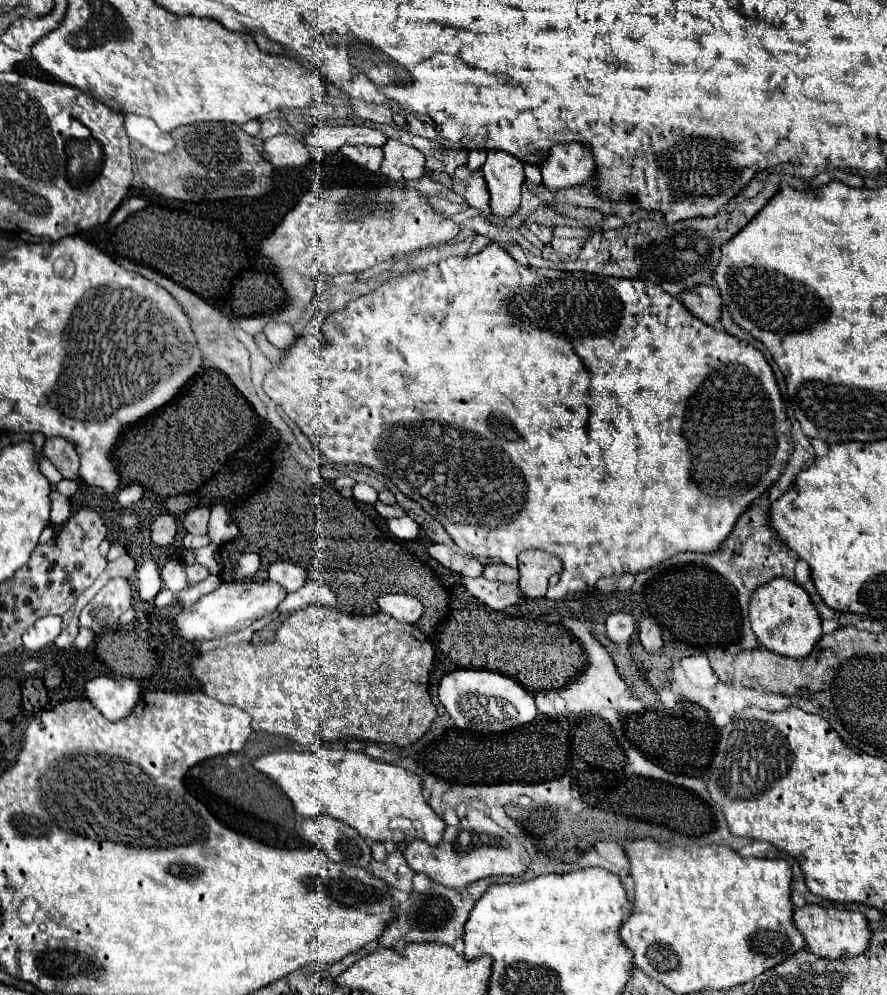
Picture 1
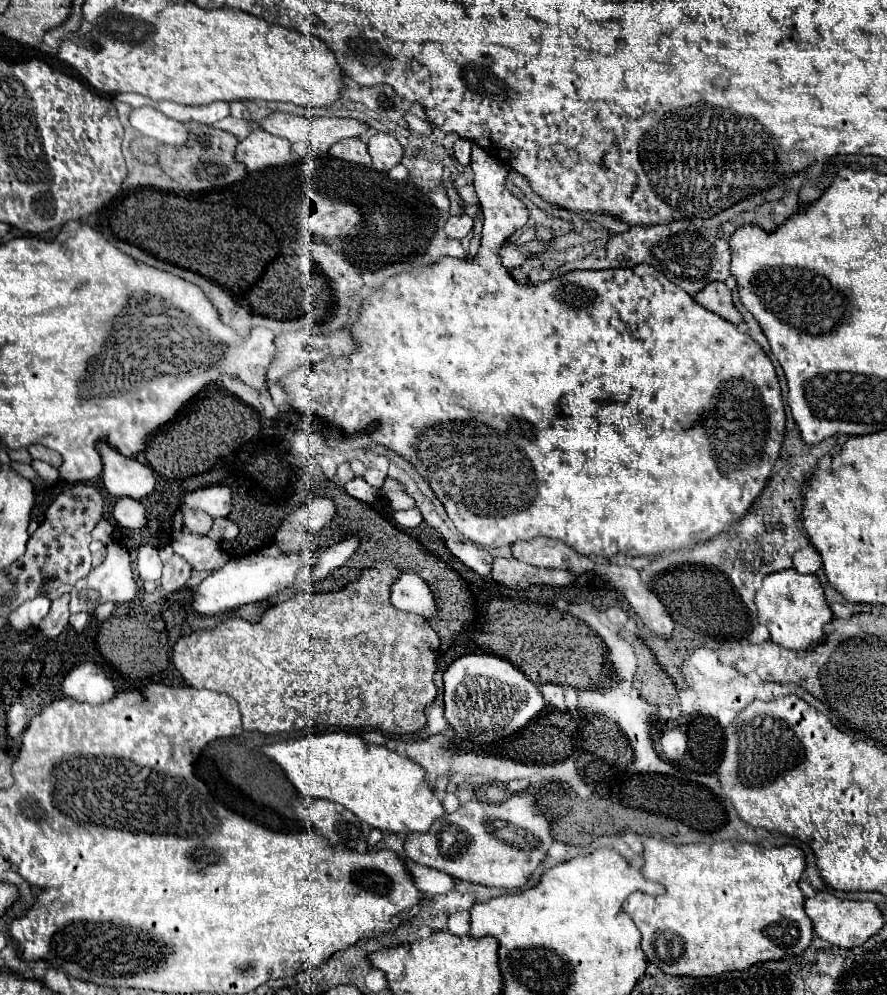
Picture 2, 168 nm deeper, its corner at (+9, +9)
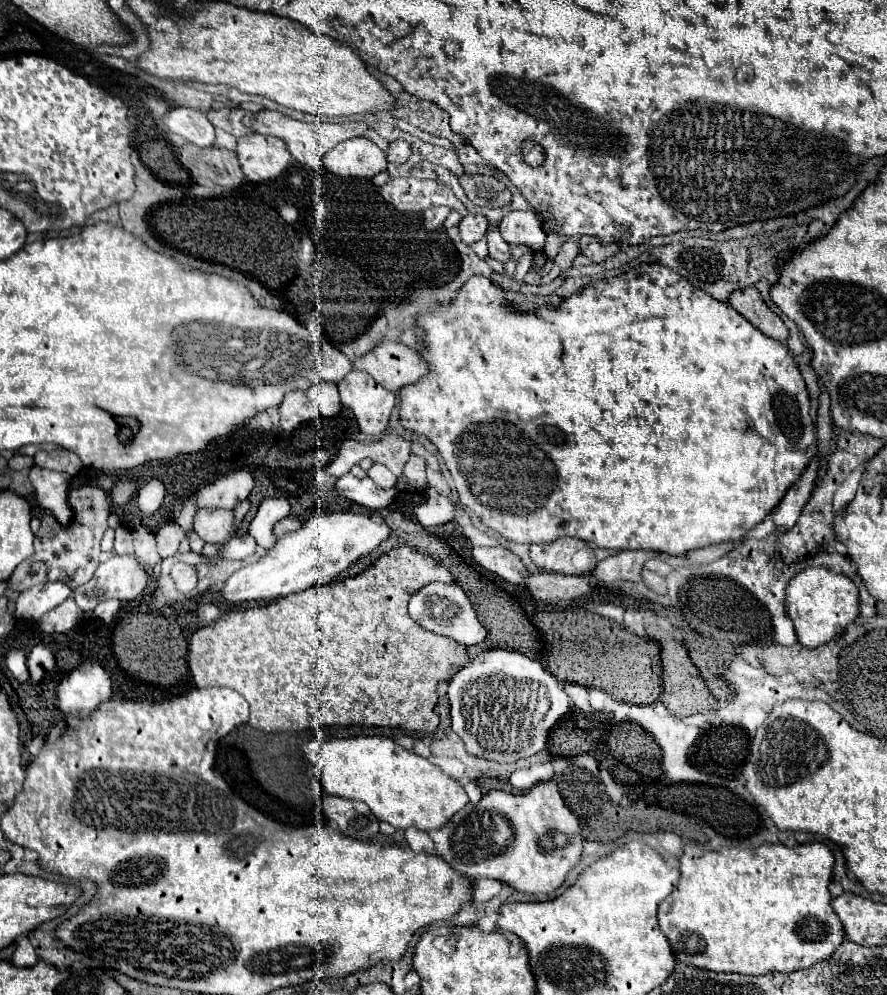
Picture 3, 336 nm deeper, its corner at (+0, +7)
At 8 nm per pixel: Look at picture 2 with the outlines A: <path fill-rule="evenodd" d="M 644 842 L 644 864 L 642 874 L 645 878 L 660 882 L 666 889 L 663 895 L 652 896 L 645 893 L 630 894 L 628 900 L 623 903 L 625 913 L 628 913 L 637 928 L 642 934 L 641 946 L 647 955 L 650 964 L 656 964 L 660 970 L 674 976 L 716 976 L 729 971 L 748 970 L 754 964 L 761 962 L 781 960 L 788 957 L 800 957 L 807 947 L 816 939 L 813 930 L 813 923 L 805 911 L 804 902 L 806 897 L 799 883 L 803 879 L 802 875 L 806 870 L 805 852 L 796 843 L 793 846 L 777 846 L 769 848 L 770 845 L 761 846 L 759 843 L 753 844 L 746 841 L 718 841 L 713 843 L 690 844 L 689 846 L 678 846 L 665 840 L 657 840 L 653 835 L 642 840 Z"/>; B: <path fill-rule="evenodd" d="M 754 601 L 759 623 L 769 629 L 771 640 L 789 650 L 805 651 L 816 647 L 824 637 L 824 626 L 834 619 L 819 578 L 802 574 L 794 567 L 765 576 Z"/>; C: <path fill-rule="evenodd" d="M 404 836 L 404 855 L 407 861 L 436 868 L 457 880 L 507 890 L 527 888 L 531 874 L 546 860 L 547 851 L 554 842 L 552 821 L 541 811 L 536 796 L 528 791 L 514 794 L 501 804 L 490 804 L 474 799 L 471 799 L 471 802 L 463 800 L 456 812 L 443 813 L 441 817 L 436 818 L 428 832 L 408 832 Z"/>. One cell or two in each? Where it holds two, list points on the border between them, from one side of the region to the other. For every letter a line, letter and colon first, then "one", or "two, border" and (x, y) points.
A: one
B: one
C: one

